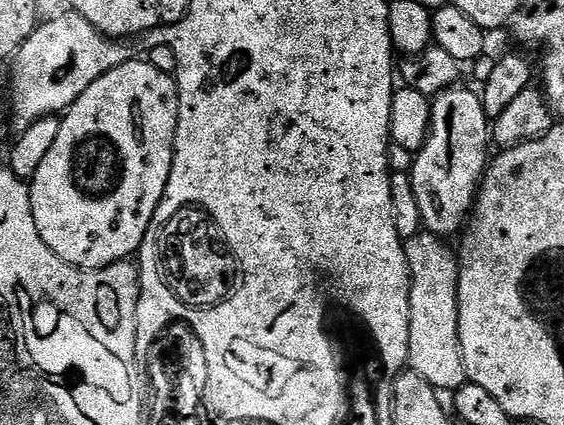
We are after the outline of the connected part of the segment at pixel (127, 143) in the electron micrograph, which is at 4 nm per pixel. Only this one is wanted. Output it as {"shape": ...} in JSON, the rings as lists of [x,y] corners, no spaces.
{"shape":[[[148,61],[138,62],[121,64],[118,68],[104,73],[65,110],[61,116],[62,124],[60,134],[56,136],[56,142],[53,143],[51,151],[45,155],[44,161],[40,161],[40,169],[36,169],[33,179],[29,180],[32,217],[36,217],[36,230],[40,233],[40,237],[44,237],[44,245],[48,245],[48,249],[52,249],[56,257],[60,257],[68,265],[79,267],[82,271],[102,271],[114,263],[137,256],[138,248],[141,247],[146,236],[146,230],[152,226],[159,214],[164,189],[168,185],[168,177],[174,160],[174,138],[178,128],[178,85],[174,75],[160,73],[160,69],[156,69]]]}

